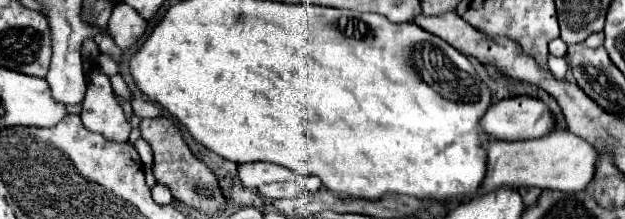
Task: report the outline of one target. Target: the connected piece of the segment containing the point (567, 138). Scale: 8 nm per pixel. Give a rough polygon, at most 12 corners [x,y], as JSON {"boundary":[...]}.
{"boundary":[[571,131],[491,141],[477,195],[585,191],[597,151]]}

